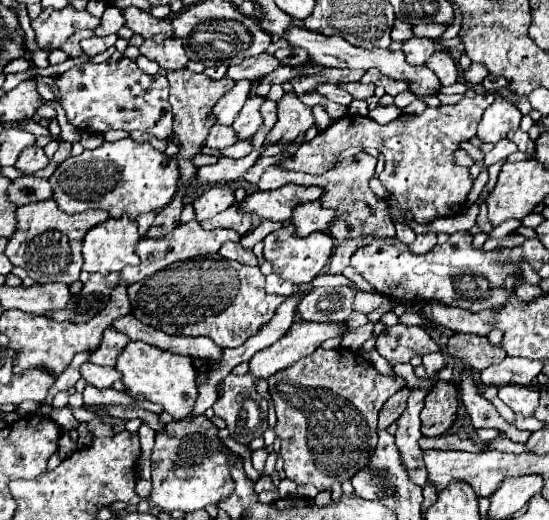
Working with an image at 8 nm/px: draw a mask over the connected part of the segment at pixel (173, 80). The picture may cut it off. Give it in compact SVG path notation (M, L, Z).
M187 68L167 72L167 80L169 80L169 86L171 86L169 104L173 108L173 132L179 136L179 142L181 142L181 152L177 154L177 158L179 158L179 172L181 172L181 178L183 178L183 184L179 188L179 196L183 196L189 190L189 180L197 174L197 168L187 158L201 152L201 146L203 146L203 142L209 134L209 128L213 126L213 120L207 120L207 112L215 106L215 102L227 90L235 86L235 82L227 76L221 78L221 80L211 80L205 74L191 72Z

